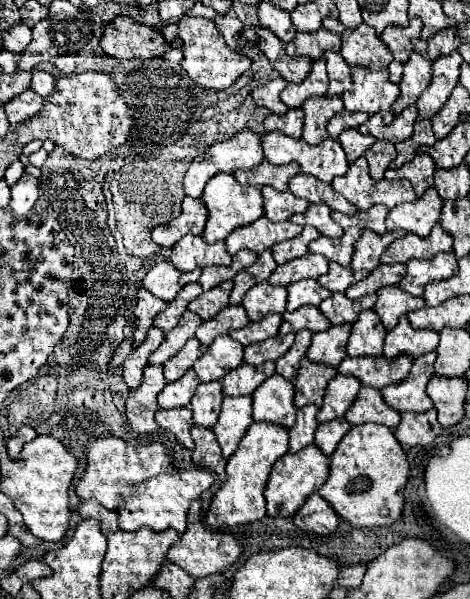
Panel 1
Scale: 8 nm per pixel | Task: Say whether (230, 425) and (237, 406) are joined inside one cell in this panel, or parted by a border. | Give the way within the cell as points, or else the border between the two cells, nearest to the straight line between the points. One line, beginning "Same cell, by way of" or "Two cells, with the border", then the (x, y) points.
Same cell, by way of (243, 410)

